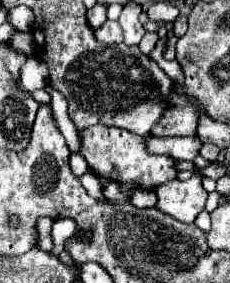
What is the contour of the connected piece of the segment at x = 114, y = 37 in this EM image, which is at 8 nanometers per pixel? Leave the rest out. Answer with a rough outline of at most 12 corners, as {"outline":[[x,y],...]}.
{"outline":[[105,21],[95,31],[101,43],[123,41],[123,31],[117,21]]}

